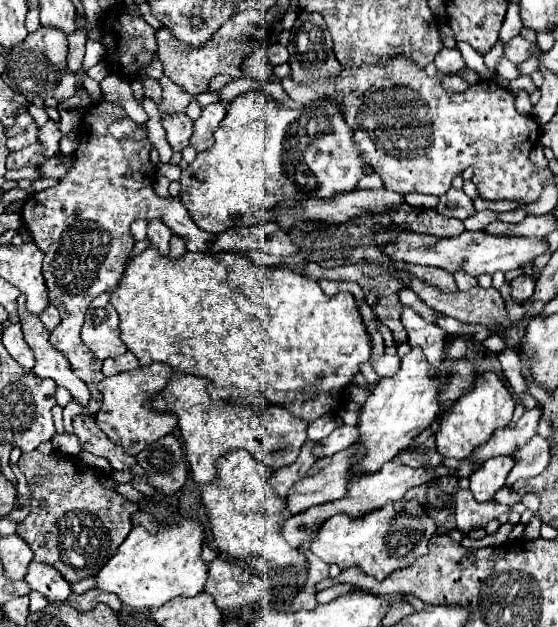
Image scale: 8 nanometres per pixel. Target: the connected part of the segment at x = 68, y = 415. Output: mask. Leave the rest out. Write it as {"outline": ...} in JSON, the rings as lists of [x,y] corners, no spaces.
{"outline":[[[70,400],[68,406],[64,408],[64,430],[66,434],[72,434],[72,418],[78,416],[84,410],[84,406],[78,406],[76,400]]]}

